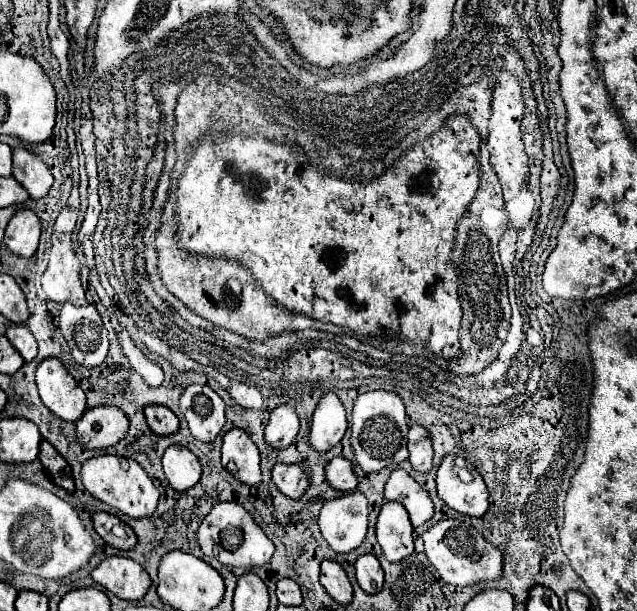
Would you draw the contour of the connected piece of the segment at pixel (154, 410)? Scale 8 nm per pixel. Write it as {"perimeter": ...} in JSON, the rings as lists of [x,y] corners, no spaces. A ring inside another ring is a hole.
{"perimeter":[[[146,405],[144,415],[156,435],[170,435],[178,431],[178,417],[164,405]]]}

